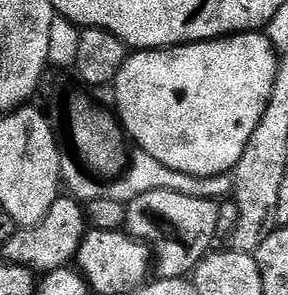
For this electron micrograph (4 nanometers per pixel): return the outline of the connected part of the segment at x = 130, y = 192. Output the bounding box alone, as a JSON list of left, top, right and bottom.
[61,151,231,203]

